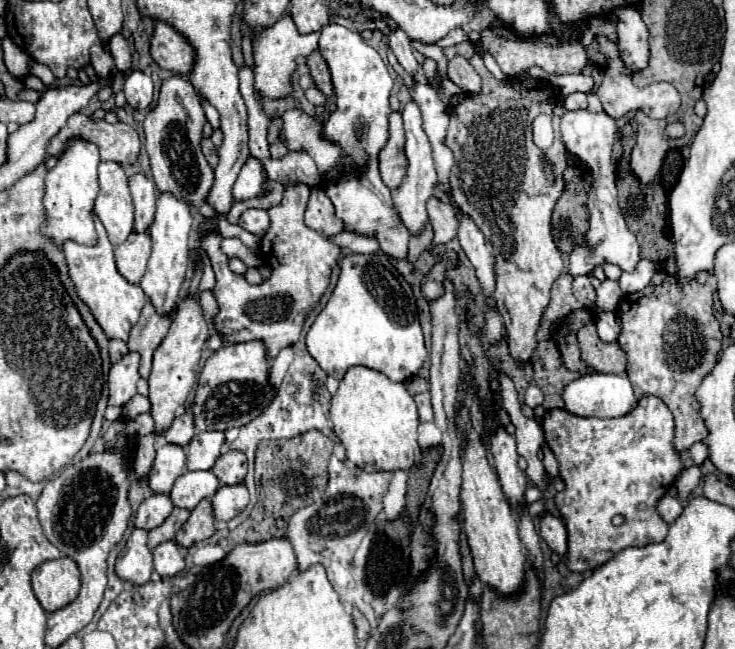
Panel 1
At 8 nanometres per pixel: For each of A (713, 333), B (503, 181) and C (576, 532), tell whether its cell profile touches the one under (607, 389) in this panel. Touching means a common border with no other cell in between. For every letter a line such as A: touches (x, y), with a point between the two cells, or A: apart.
A: touches (631, 386)
B: touches (564, 388)
C: touches (601, 417)

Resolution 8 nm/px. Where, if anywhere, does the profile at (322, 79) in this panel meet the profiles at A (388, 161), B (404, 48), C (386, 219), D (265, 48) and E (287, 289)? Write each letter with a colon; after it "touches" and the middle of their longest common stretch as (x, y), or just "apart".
A: apart
B: apart
C: touches (329, 73)
D: touches (310, 53)
E: apart

